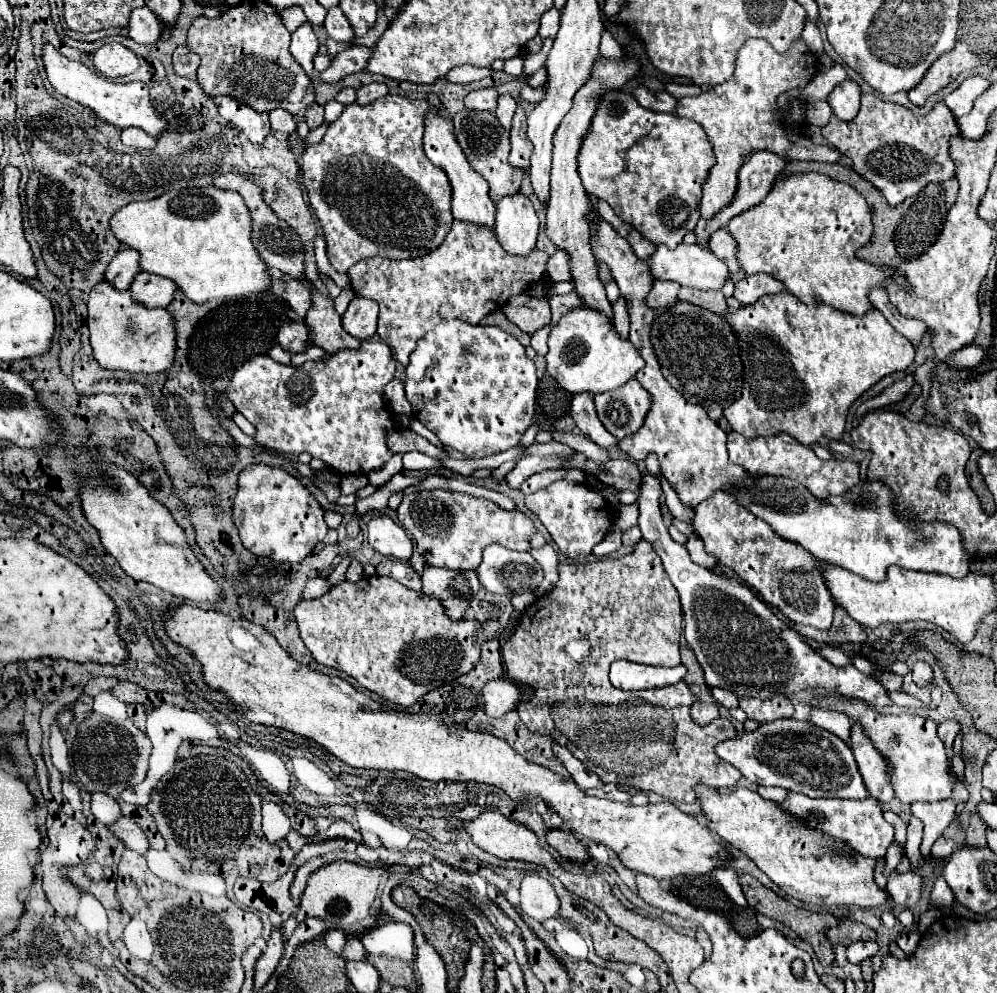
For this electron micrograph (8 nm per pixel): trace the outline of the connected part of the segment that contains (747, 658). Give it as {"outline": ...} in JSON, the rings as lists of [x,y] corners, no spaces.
{"outline":[[[644,474],[644,480],[640,482],[640,496],[636,500],[640,510],[638,528],[642,530],[644,540],[648,540],[662,558],[664,568],[680,594],[686,620],[684,636],[704,668],[708,686],[724,688],[736,696],[762,700],[772,698],[774,694],[788,696],[798,690],[826,690],[846,698],[860,698],[872,706],[892,704],[888,690],[876,678],[862,674],[854,666],[836,668],[828,660],[820,658],[820,654],[814,652],[794,630],[790,630],[766,602],[756,598],[750,588],[694,564],[686,546],[676,544],[662,522],[658,504],[660,492],[660,480],[652,474]]]}

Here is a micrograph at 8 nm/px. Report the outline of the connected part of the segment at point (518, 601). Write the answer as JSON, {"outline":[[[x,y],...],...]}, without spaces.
{"outline":[[[524,592],[524,594],[516,594],[516,596],[512,596],[512,606],[514,606],[514,610],[518,610],[518,612],[524,612],[532,602],[536,600],[536,594],[534,592]]]}

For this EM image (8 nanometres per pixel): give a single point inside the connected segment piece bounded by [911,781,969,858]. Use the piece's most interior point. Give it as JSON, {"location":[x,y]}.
{"location":[936,816]}

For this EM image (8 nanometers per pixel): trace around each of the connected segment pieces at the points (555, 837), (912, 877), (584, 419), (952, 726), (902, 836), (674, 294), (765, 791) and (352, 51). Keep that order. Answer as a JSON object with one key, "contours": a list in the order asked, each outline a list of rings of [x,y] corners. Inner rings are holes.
{"contours":[[[[548,830],[546,842],[566,860],[572,860],[572,862],[586,862],[588,860],[586,846],[580,844],[580,840],[572,832]]],[[[908,872],[908,874],[902,874],[902,876],[892,874],[888,878],[890,896],[894,898],[894,902],[898,906],[904,906],[904,908],[914,908],[918,904],[920,888],[922,888],[922,880],[914,872]]],[[[582,392],[582,394],[574,394],[572,402],[570,402],[570,414],[576,422],[576,426],[598,446],[602,448],[610,448],[610,446],[618,446],[618,440],[608,434],[608,430],[604,430],[602,422],[596,416],[594,410],[594,400],[592,394]]],[[[954,720],[942,722],[942,724],[938,726],[938,734],[940,734],[940,740],[944,742],[944,746],[948,746],[948,756],[952,756],[952,740],[960,734],[958,722],[954,722]]],[[[884,812],[884,816],[894,826],[894,842],[898,842],[898,846],[904,846],[906,844],[906,824],[894,812]]],[[[654,280],[650,294],[646,294],[646,304],[650,308],[670,308],[678,298],[678,290],[680,290],[680,284],[676,282]]],[[[758,788],[756,790],[760,796],[764,796],[766,800],[772,800],[772,802],[782,802],[786,796],[788,796],[788,792],[786,790],[780,790],[780,788]]],[[[352,44],[350,48],[346,48],[338,56],[334,56],[332,66],[328,70],[320,72],[320,80],[322,82],[340,82],[340,78],[364,70],[368,64],[368,58],[370,58],[370,48]]]]}

